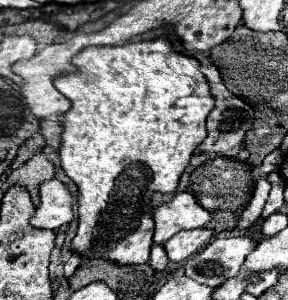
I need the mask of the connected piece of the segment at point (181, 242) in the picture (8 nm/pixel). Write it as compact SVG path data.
M196 228L196 230L180 230L170 240L164 242L164 250L172 262L182 262L196 254L204 244L208 244L210 236L214 232L208 228Z

